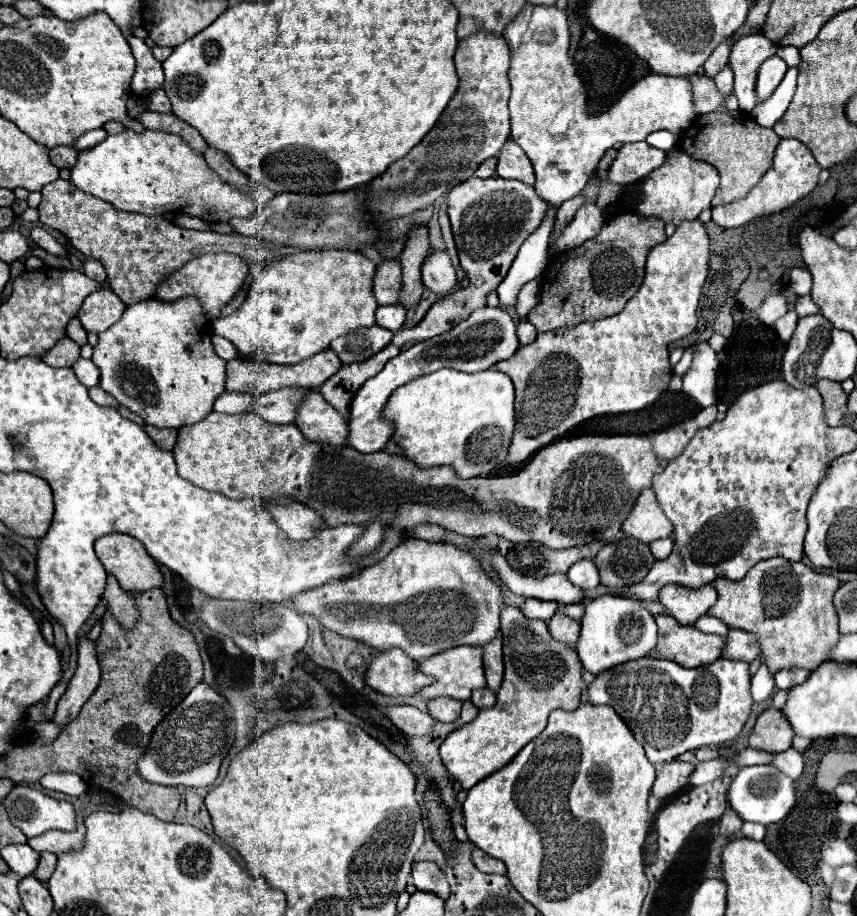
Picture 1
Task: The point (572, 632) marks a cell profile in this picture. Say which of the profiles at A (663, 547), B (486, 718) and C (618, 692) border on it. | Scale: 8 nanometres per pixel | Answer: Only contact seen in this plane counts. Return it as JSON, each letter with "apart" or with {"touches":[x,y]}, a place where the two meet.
{"A":"apart","B":{"touches":[557,639]},"C":"apart"}

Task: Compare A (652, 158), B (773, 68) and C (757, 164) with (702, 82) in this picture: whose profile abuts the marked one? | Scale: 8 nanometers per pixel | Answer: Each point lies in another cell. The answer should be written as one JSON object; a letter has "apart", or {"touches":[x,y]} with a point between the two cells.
{"A":"apart","B":"apart","C":{"touches":[710,111]}}

